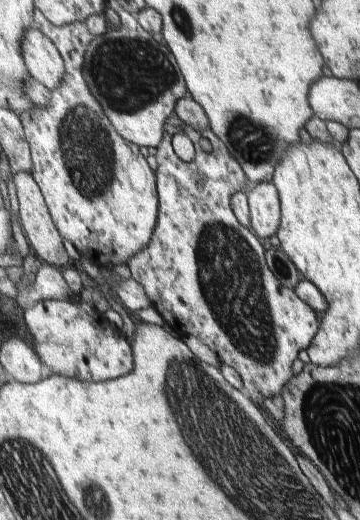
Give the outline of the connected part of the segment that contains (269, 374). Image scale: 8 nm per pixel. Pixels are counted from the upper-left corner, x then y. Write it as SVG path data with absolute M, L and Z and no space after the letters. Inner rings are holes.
M175 114L165 123L165 137L156 150L160 198L157 227L149 245L135 253L127 264L134 280L143 285L151 305L172 328L173 333L183 337L194 335L207 345L223 363L238 372L249 397L257 405L263 404L267 398L282 395L283 389L293 379L293 363L297 361L301 349L307 350L320 331L317 313L295 290L285 287L275 277L266 259L268 245L254 230L245 226L233 211L233 195L247 194L254 185L221 138L213 130L197 131L194 127L187 127ZM185 132L197 150L197 157L189 163L181 159L173 147L173 137ZM203 138L211 143L210 152L201 149L199 141Z

